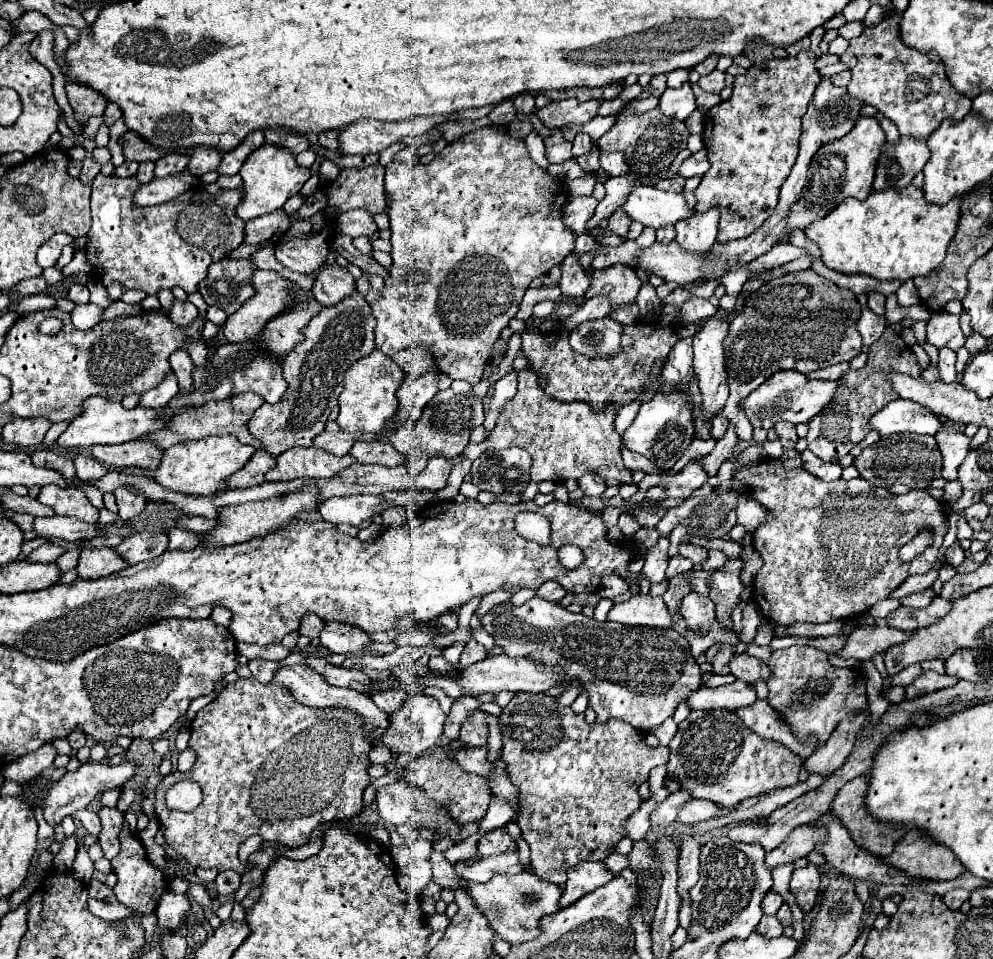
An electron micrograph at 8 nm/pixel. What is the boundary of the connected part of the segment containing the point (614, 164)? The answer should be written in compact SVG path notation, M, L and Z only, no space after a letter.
M601 151L599 161L601 161L601 167L603 167L611 177L629 173L629 165L625 163L623 153L605 153L605 151Z

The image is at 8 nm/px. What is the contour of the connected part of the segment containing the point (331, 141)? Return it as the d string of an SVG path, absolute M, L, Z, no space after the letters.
M326 131L318 135L319 144L331 150L338 150L339 143L338 137L339 131Z

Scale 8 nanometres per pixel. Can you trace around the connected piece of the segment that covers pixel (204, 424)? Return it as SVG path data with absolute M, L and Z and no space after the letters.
M241 393L241 395L235 395L233 399L225 399L225 401L217 401L217 403L209 401L197 409L183 409L177 415L161 417L161 421L165 421L165 425L161 429L157 429L157 433L149 433L149 437L141 437L141 439L157 441L157 445L161 445L161 449L167 449L169 445L189 441L189 439L201 439L201 437L209 437L209 435L233 435L241 443L261 449L261 441L253 439L247 429L247 421L251 419L251 415L255 413L255 409L261 403L263 403L263 397L257 397L257 393Z

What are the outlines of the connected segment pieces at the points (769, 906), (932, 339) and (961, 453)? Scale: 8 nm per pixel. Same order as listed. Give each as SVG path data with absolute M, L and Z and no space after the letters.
M769 891L769 893L765 895L765 899L763 899L763 913L775 915L777 909L781 907L781 903L783 903L783 897L777 895L777 893L773 893L773 891Z
M947 311L931 313L927 323L927 341L935 347L949 347L957 351L965 343L965 335L959 327L959 315L951 315Z
M945 421L941 423L941 429L935 435L937 445L943 455L943 477L945 479L957 479L957 467L963 463L971 439L963 433L961 425Z

